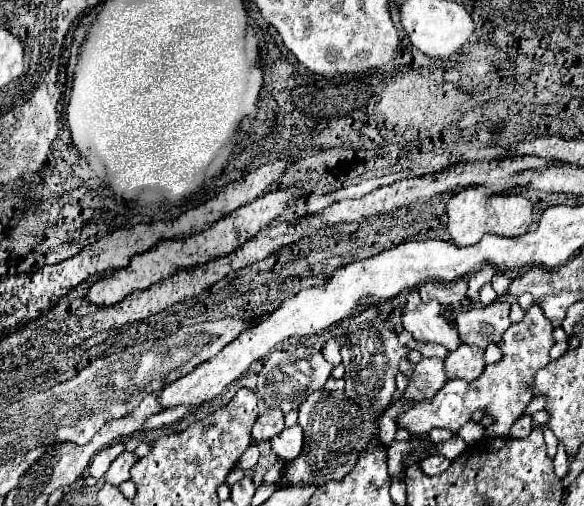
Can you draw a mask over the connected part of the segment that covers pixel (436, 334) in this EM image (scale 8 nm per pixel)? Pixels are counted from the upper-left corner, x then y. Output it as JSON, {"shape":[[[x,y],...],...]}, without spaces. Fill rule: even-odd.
{"shape":[[[412,291],[402,307],[402,325],[416,341],[422,343],[440,343],[450,351],[460,347],[460,337],[456,329],[442,317],[444,307],[438,301],[424,303],[418,291]]]}

